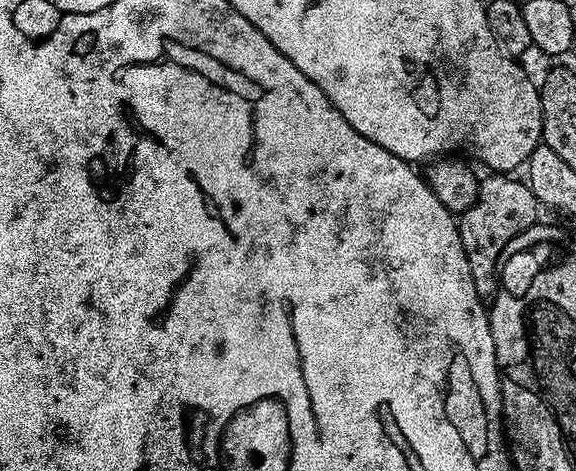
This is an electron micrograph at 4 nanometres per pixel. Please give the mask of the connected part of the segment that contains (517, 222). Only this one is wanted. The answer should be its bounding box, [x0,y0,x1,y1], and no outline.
[458,174,538,302]

